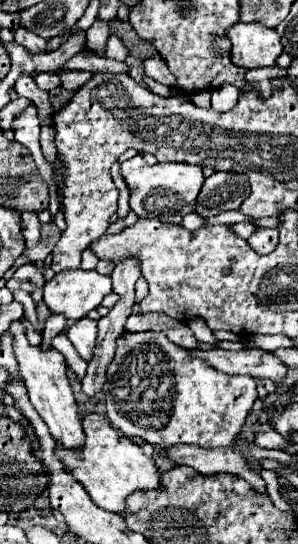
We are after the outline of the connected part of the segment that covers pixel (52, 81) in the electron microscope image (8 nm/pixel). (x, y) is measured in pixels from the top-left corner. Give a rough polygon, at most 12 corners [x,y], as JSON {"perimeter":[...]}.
{"perimeter":[[40,73],[38,87],[44,91],[60,87],[60,77],[54,73]]}

